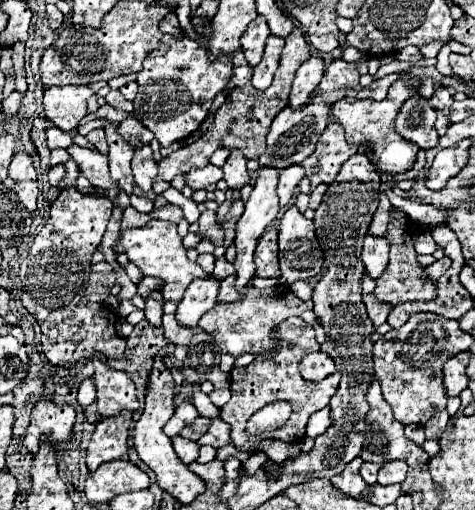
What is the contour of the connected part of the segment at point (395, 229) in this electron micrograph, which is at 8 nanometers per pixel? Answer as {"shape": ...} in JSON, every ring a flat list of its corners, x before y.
{"shape":[[392,208,390,224,386,230,386,240,390,242,390,264,384,270,384,274,376,280,376,290,374,290,374,296,382,302,388,302,392,308,400,306,404,302,412,302,412,300,434,300,434,296,436,296,436,282,432,282,426,276,424,266,420,266,418,254,416,254,414,242,412,242,414,238,408,232,406,224,412,224,408,214]]}

